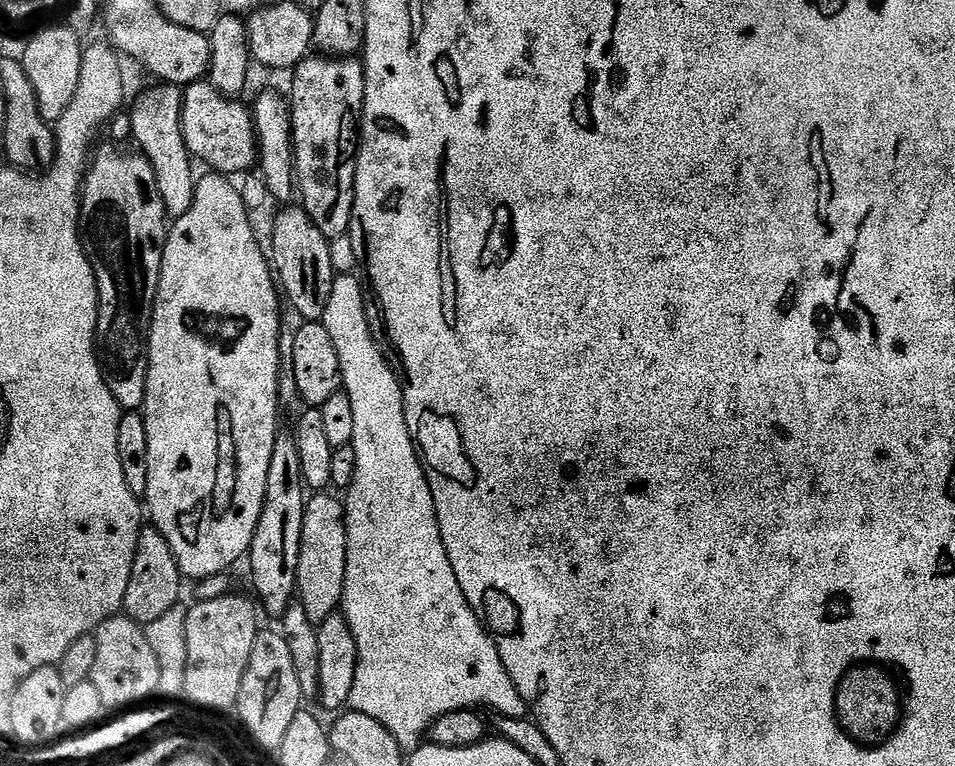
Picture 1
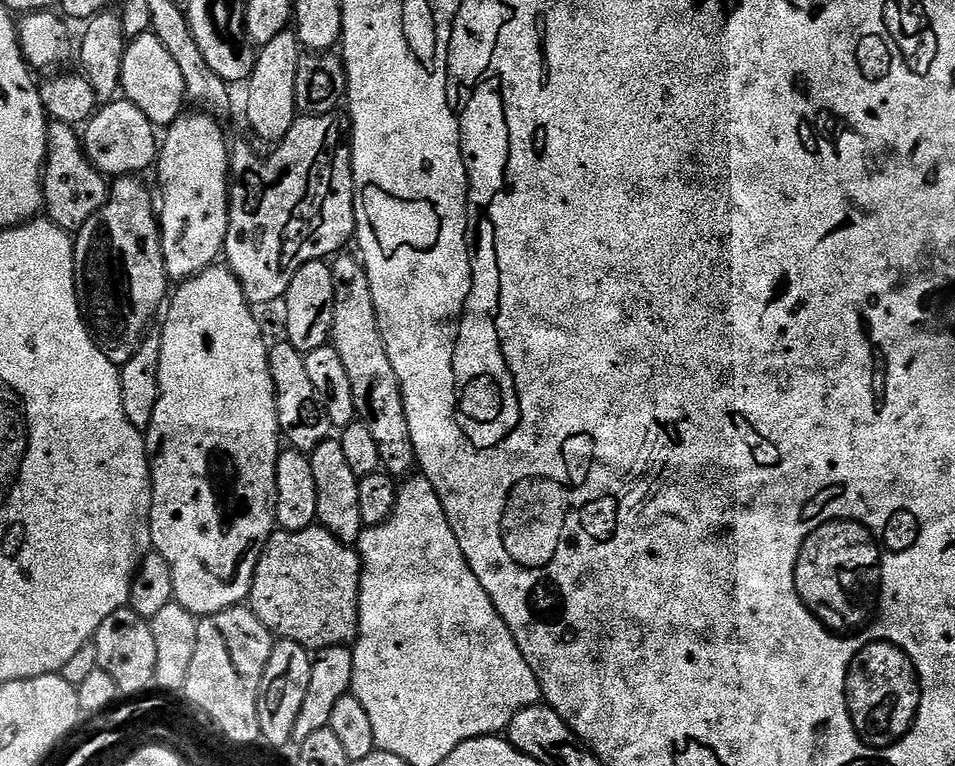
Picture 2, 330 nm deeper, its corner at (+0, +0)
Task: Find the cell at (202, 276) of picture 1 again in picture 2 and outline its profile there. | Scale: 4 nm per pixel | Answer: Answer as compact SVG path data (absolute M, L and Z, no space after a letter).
M213 266L204 272L183 281L180 288L171 293L167 305L168 317L160 337L160 369L158 370L158 406L154 406L154 418L146 429L146 443L152 465L152 512L150 530L152 547L170 562L170 574L174 574L174 600L196 618L213 616L227 608L243 605L250 594L254 570L258 566L260 552L272 533L277 531L276 523L276 463L282 451L282 437L276 413L274 378L268 361L269 341L264 341L264 332L256 321L253 305L242 294L238 278L227 266Z

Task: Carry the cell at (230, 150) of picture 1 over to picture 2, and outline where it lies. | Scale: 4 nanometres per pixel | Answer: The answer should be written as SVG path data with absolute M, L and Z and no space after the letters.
M151 30L127 41L122 58L120 92L123 99L138 106L138 110L150 118L153 126L173 124L185 111L182 70L178 70L178 62L174 62L174 57L168 53L166 46L162 46L162 42L158 42Z

